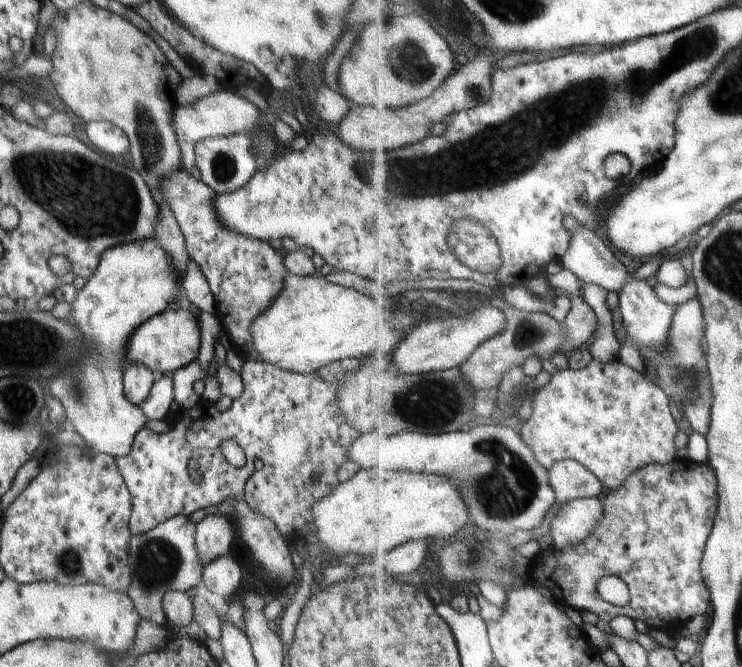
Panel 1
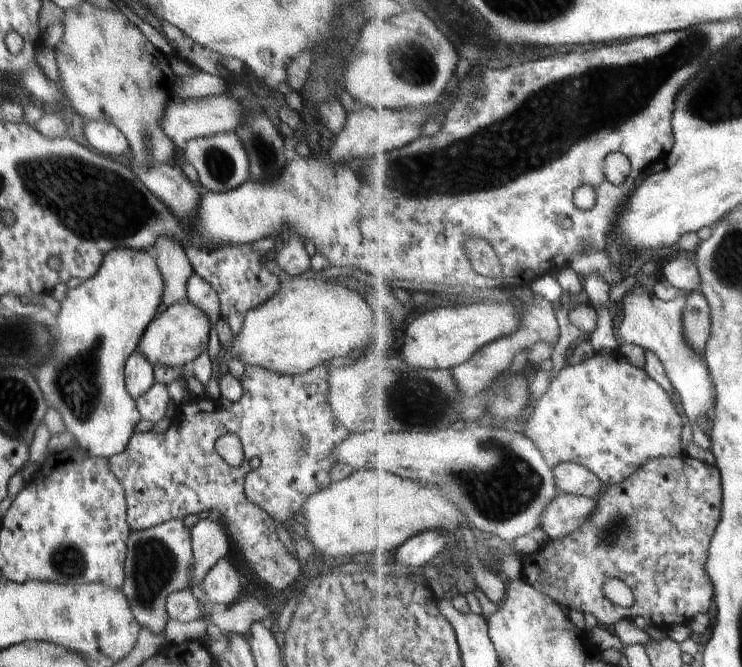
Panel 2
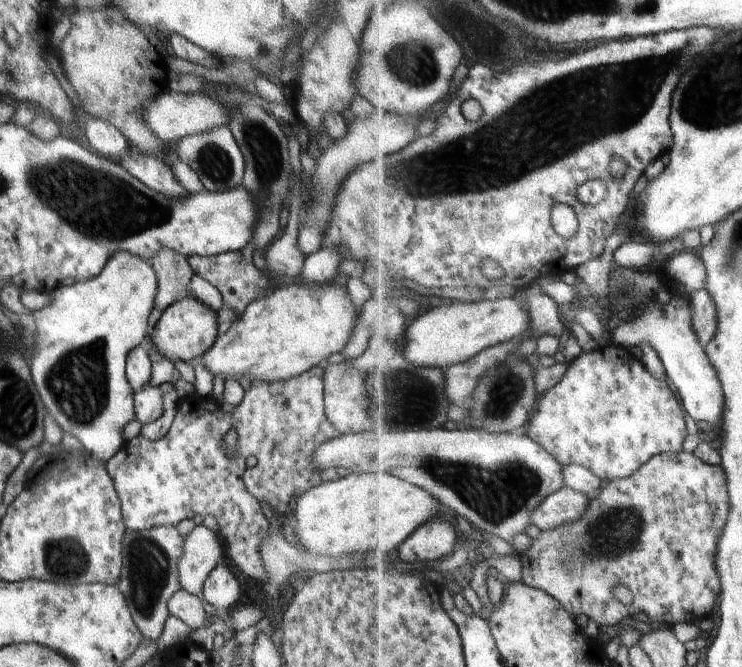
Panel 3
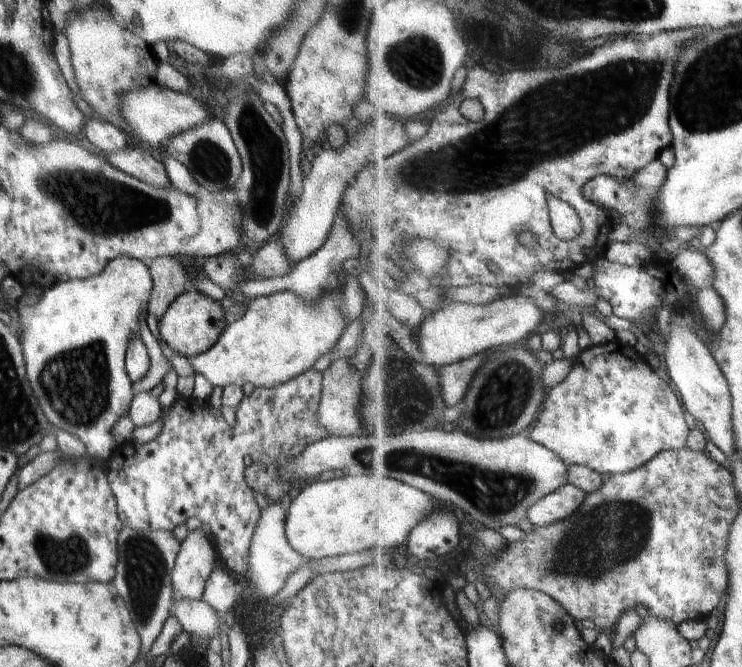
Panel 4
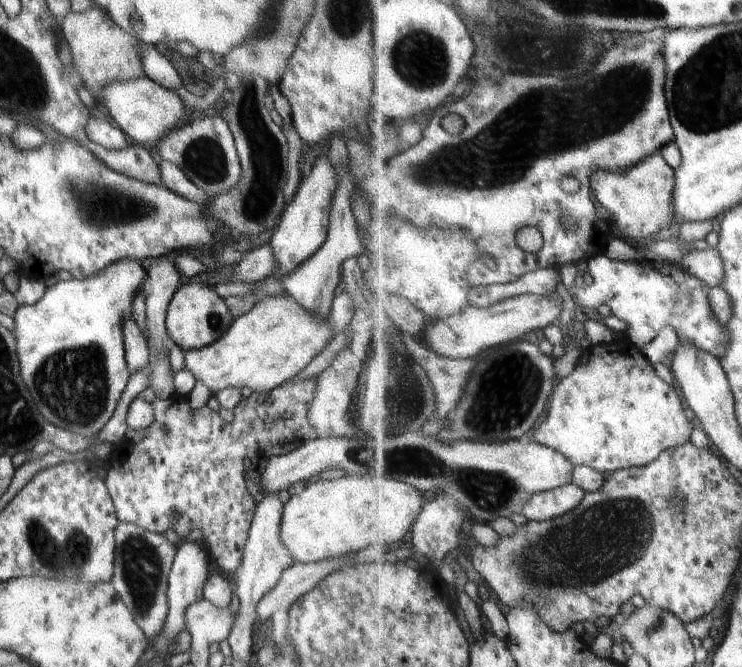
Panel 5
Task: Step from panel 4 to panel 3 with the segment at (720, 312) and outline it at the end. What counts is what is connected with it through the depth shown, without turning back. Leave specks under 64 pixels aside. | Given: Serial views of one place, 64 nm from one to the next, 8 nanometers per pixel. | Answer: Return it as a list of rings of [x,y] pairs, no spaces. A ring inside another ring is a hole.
[[[705,289],[692,294],[691,304],[693,308],[694,330],[706,348],[718,334],[718,306],[712,298],[712,292]]]

